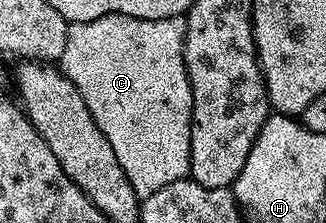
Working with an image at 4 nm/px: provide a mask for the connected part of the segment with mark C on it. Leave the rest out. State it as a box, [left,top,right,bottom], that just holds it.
[59,16,193,198]

